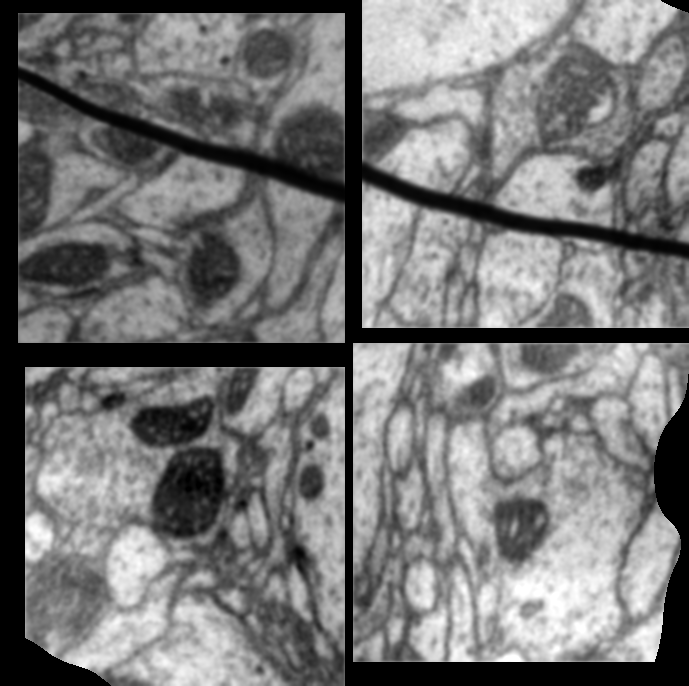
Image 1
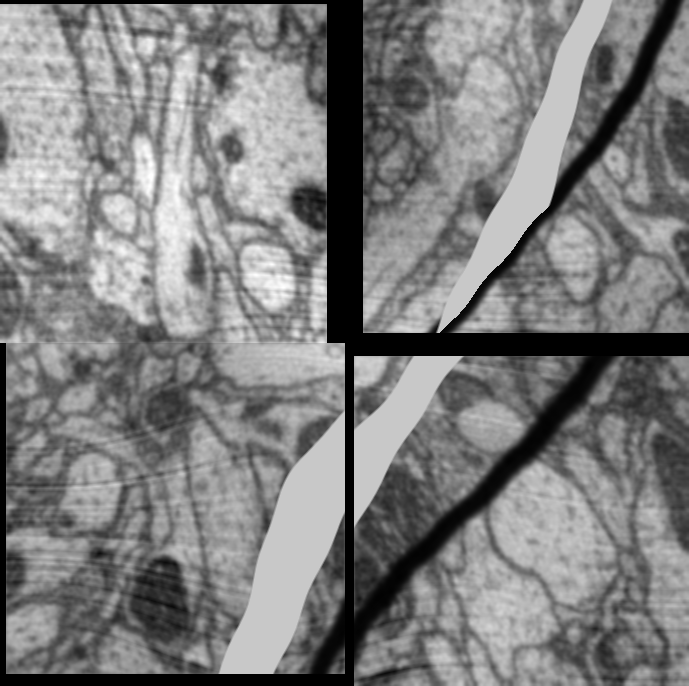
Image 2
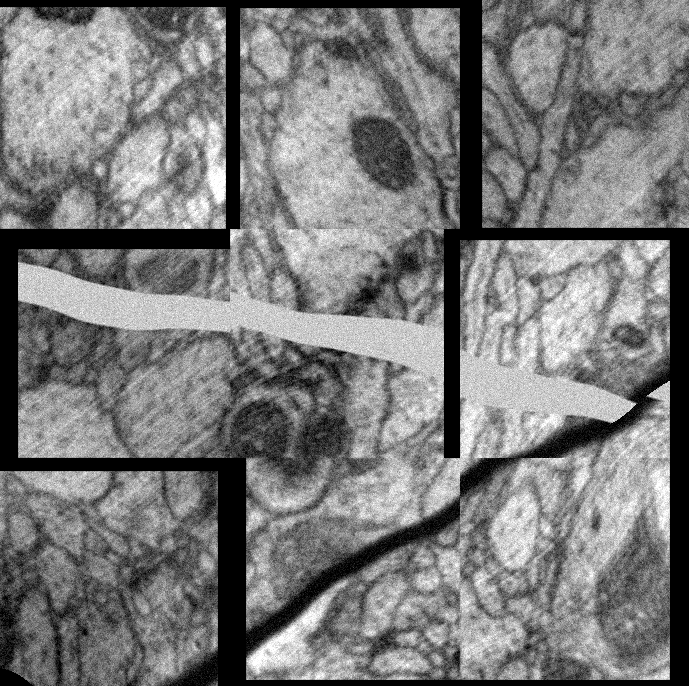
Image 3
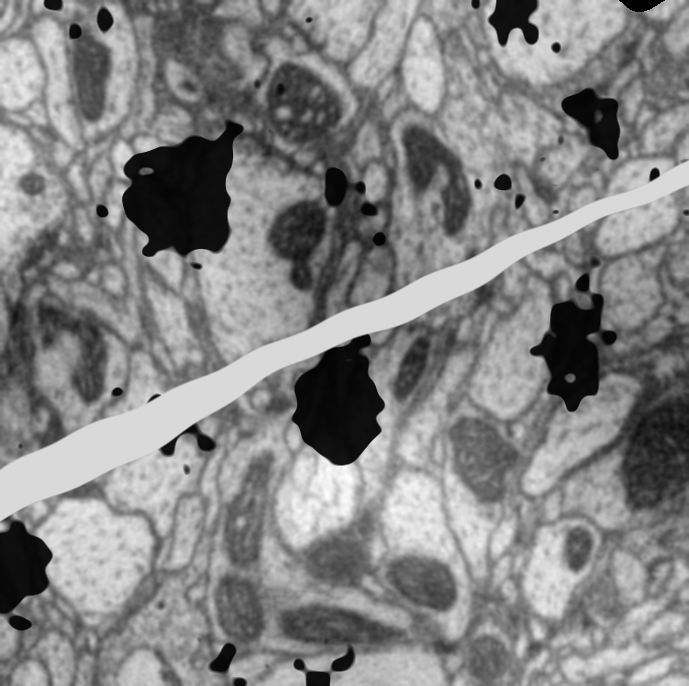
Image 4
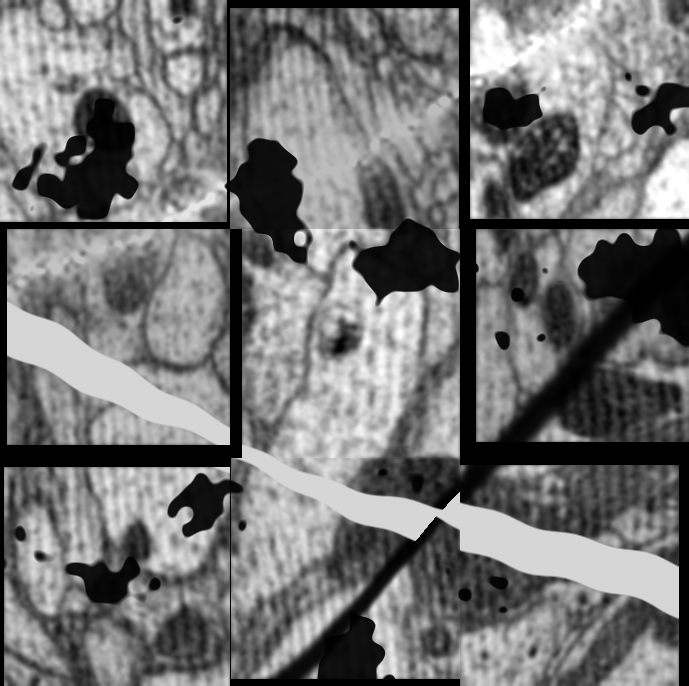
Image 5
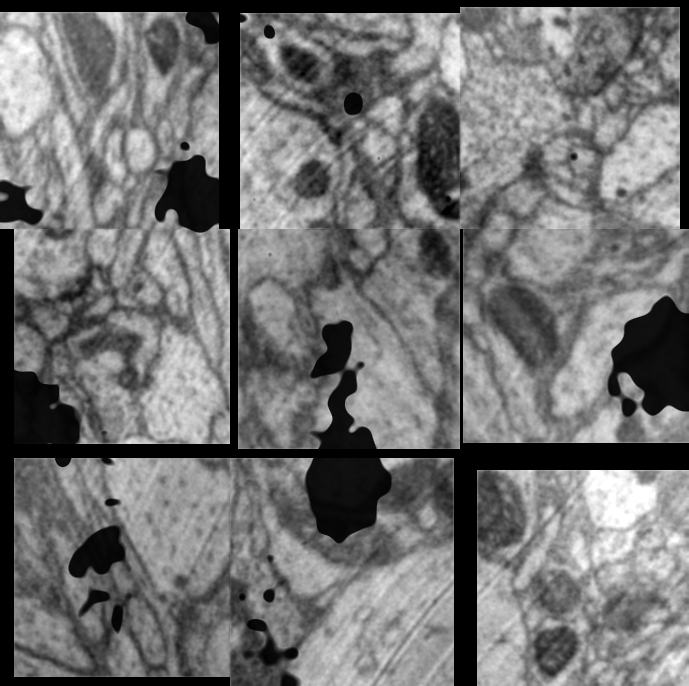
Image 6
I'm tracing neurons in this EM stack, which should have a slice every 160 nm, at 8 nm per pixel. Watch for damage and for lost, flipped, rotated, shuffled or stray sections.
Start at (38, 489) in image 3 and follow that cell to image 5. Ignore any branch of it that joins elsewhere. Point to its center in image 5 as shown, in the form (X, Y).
(159, 488)

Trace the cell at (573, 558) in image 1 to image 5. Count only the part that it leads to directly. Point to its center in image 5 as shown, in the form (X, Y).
(50, 132)

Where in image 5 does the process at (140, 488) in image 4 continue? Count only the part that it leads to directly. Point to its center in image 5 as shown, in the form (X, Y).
(185, 317)

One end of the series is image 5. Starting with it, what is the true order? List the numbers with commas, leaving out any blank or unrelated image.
5, 1, 6, 4, 2, 3

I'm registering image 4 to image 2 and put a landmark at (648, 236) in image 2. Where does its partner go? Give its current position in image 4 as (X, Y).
(365, 120)

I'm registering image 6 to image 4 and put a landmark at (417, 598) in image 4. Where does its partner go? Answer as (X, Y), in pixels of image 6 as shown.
(484, 532)

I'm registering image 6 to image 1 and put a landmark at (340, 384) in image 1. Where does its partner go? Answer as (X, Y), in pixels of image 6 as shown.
(321, 244)

